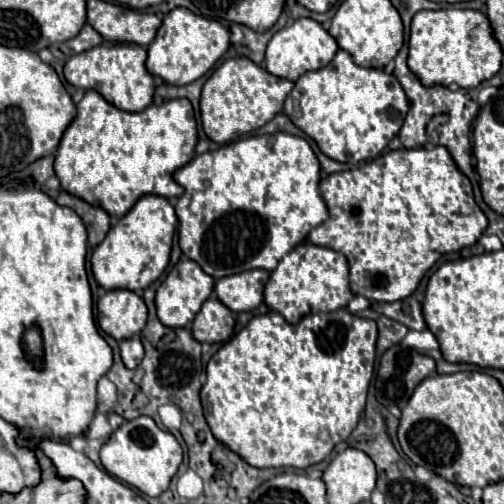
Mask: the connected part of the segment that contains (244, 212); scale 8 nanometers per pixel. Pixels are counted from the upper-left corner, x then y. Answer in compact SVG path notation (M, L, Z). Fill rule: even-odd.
M286 132L248 136L224 144L218 150L198 154L174 172L174 180L184 186L184 194L176 204L180 248L216 280L252 268L272 272L288 250L300 244L314 226L328 218L326 202L318 190L320 162L304 138Z

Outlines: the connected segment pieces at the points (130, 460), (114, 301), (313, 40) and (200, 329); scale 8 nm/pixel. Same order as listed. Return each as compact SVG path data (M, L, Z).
M138 416L134 420L126 420L114 432L114 440L102 446L100 460L102 466L118 480L138 488L146 496L160 496L164 490L168 490L172 476L178 472L183 450L178 440L170 432L158 428L150 416Z
M108 290L98 300L98 324L116 340L138 336L146 324L146 304L132 290Z
M298 18L292 24L284 26L282 30L278 30L272 40L268 42L268 50L266 50L266 70L274 76L286 78L296 82L304 72L310 70L320 70L324 66L330 64L330 60L334 58L334 54L338 52L338 44L336 40L322 28L322 24L318 24L312 18Z
M208 298L194 318L192 334L198 342L226 342L234 330L234 314L218 298Z

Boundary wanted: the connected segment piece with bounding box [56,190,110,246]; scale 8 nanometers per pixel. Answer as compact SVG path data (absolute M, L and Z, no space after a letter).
M60 190L60 196L56 198L56 202L60 206L72 208L84 220L84 224L88 228L90 246L96 246L106 238L106 234L110 230L110 216L106 214L106 210L102 210L100 206L92 206L88 202L82 202L82 198L74 198L72 194L68 194L64 190Z

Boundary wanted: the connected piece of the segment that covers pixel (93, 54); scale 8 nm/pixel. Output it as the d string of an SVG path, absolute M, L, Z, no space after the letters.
M102 42L100 46L74 54L64 66L64 76L76 88L98 90L106 102L126 112L140 112L152 104L154 78L146 70L146 48L138 44Z

